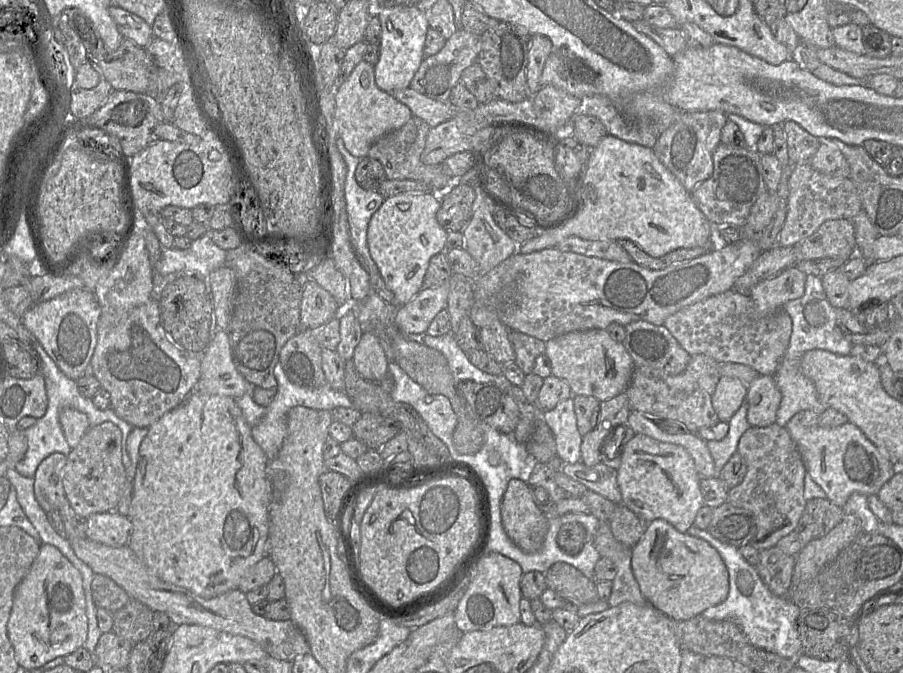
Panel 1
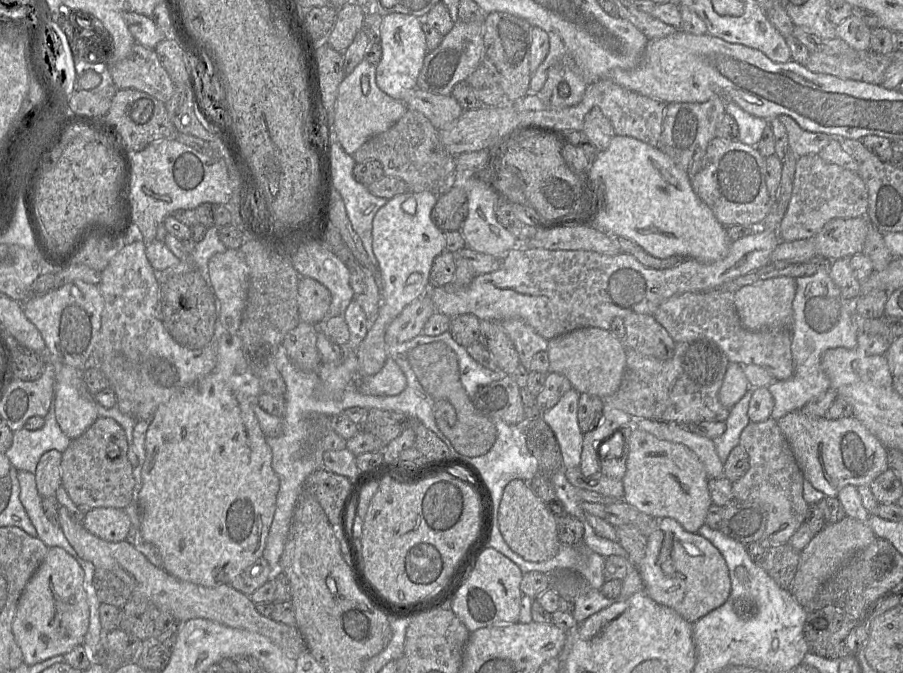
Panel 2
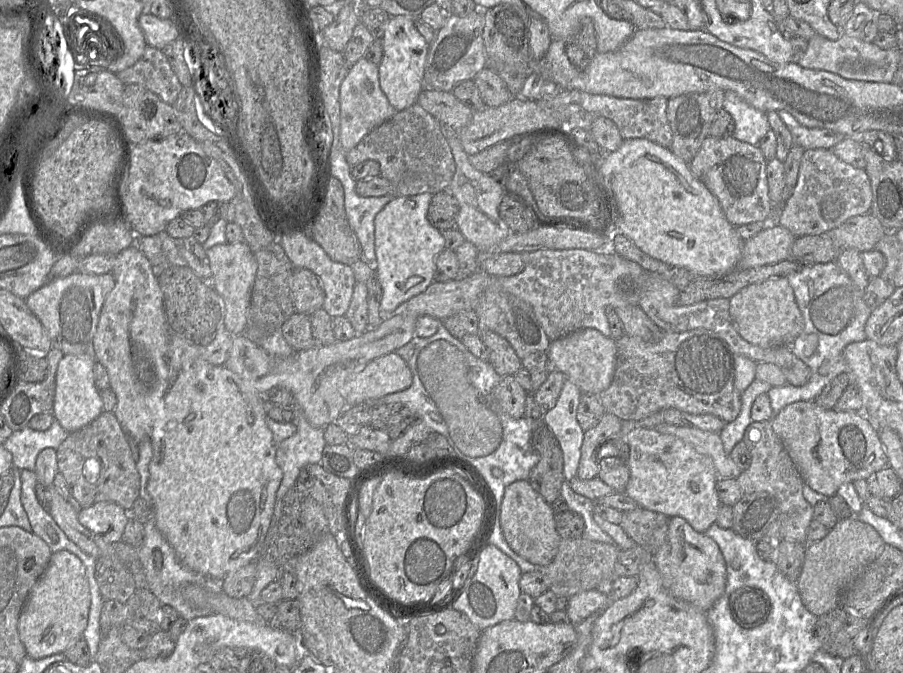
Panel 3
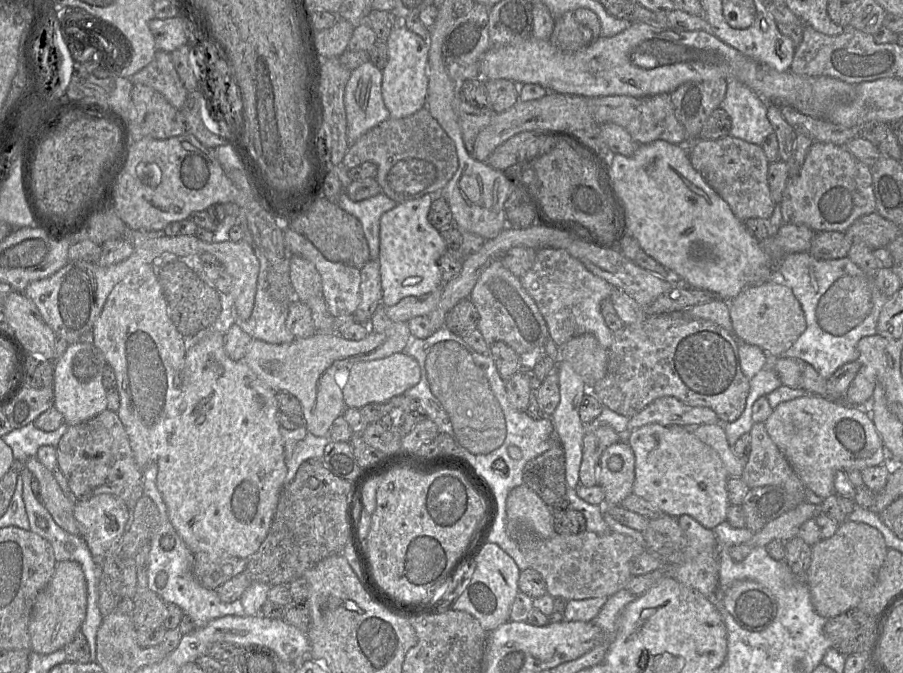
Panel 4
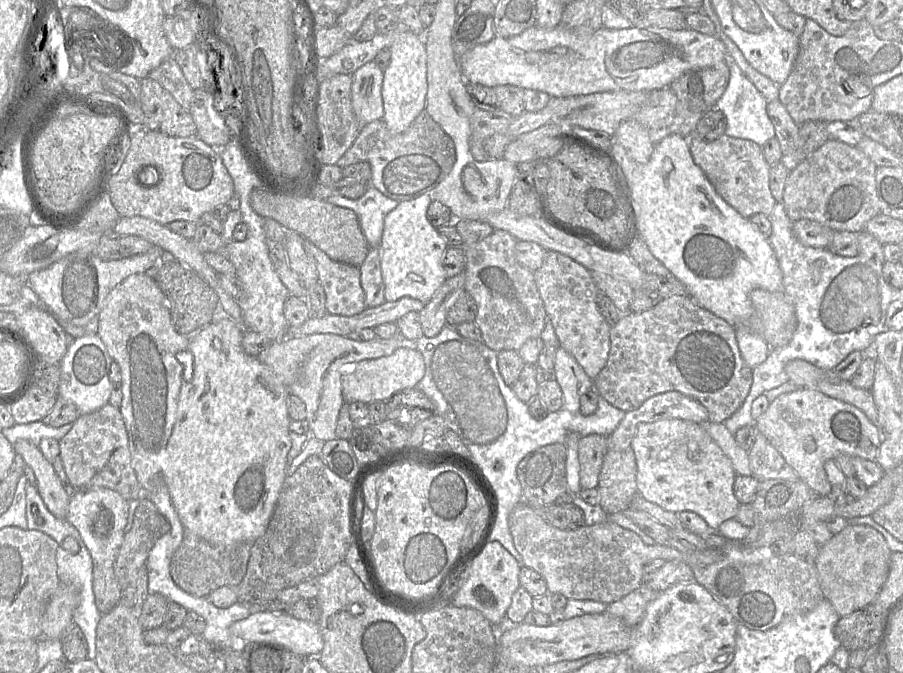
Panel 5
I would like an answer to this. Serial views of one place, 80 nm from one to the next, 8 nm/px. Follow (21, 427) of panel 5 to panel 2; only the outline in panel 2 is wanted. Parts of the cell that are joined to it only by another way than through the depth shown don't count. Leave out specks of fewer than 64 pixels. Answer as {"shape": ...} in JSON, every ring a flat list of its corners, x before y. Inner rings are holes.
{"shape":[[54,397,41,429,30,431,24,427,13,434,13,441,6,451,12,467,35,475,41,456,49,450,63,453,69,446,68,438,59,427,55,416]]}

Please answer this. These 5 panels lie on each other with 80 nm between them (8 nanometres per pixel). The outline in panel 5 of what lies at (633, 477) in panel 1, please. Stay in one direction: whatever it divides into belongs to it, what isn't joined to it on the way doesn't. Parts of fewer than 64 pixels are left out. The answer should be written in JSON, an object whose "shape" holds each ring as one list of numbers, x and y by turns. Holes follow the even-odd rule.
{"shape":[[662,419,638,425,631,448,635,455,637,494,647,501,675,514,692,511,699,515,713,530,727,519,734,518,740,502,733,491,736,473,730,459,713,441,705,424,681,419]]}

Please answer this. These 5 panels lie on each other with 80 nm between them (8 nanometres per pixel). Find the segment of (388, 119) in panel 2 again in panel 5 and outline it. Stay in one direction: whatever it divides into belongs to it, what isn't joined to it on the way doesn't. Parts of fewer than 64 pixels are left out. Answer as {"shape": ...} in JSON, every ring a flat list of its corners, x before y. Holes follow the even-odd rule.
{"shape":[[372,60,352,75,352,107,361,129,372,121,383,119,383,74,377,63]]}

